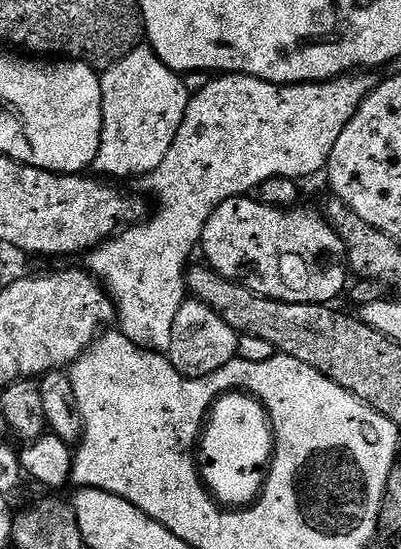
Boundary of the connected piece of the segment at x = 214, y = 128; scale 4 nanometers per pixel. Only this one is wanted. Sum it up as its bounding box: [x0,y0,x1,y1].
[85,71,376,354]

